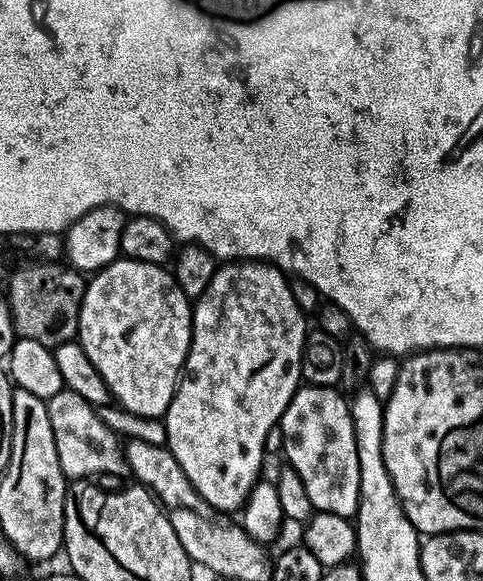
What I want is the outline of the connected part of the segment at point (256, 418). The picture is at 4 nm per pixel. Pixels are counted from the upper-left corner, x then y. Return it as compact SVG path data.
M231 262L218 265L214 272L214 278L207 285L206 291L200 298L196 299L193 308L193 343L189 345L185 369L180 382L177 383L175 396L163 419L163 425L165 425L163 442L164 445L168 446L171 456L175 456L175 460L179 460L179 468L183 468L183 472L187 472L187 480L191 480L195 492L199 492L199 496L203 496L203 500L207 500L207 504L211 504L216 510L222 512L240 511L254 486L262 477L261 465L267 461L265 453L267 432L271 432L271 428L279 425L287 404L291 404L298 386L302 385L303 382L301 357L307 333L305 322L307 322L307 315L301 311L295 300L290 279L281 269L277 266L270 266L268 262Z

